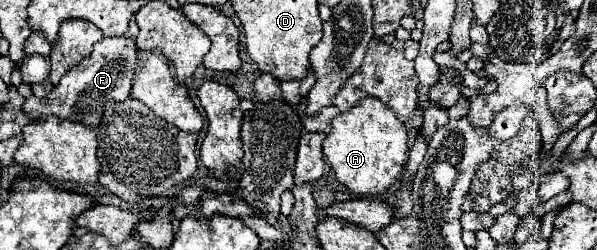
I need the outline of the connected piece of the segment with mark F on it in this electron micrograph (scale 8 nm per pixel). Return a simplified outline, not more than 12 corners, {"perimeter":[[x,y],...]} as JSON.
{"perimeter":[[108,37],[30,117],[54,115],[92,129],[106,103],[132,93],[136,43]]}

